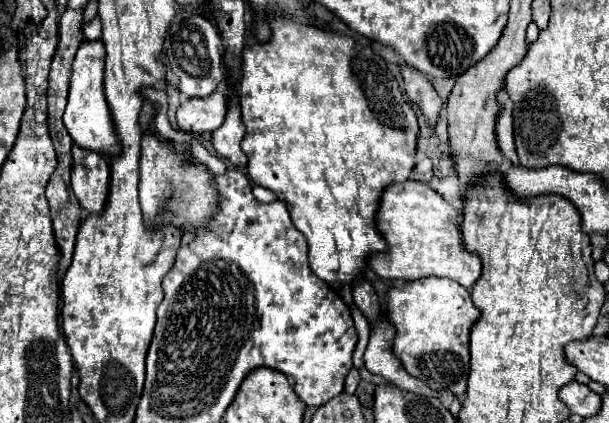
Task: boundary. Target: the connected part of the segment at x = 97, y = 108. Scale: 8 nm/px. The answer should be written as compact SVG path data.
M85 40L75 56L73 62L73 76L71 76L71 88L69 88L69 100L67 100L67 108L63 114L63 122L65 128L69 130L71 138L87 148L87 150L95 150L95 152L109 152L109 154L117 154L119 152L119 140L115 136L115 128L113 128L113 120L111 120L111 112L103 94L103 66L105 66L105 46L103 40Z

